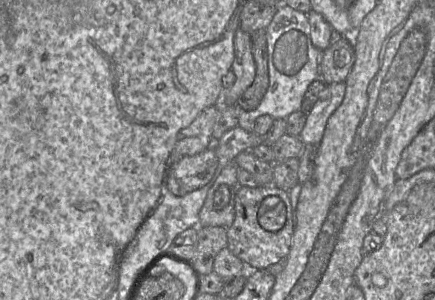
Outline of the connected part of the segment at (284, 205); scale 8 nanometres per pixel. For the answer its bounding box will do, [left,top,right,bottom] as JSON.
[227,184,295,270]

